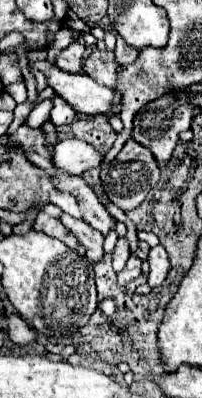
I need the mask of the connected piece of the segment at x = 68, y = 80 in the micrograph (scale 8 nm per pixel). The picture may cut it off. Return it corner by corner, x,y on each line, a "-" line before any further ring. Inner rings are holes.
33,62
29,68
35,68
45,74
47,86
57,92
73,110
75,114
103,114
111,106
119,104
117,92
99,86
93,78
85,74
71,74
59,70
51,62

